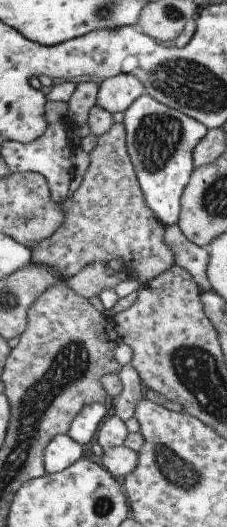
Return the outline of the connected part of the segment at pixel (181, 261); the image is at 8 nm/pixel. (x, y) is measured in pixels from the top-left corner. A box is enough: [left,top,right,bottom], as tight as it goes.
[163,224,211,291]

